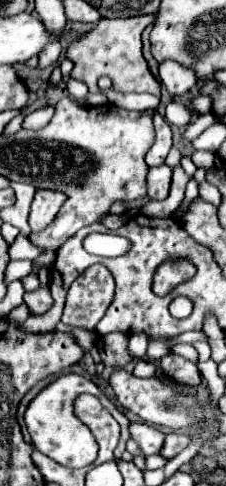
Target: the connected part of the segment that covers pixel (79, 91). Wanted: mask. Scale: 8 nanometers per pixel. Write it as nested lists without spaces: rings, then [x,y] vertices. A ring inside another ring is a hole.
[[[69,77],[69,79],[67,79],[67,91],[69,91],[73,97],[77,97],[77,99],[85,99],[85,95],[87,95],[87,85],[81,83],[81,81],[77,81],[77,79],[73,79],[73,77]]]

